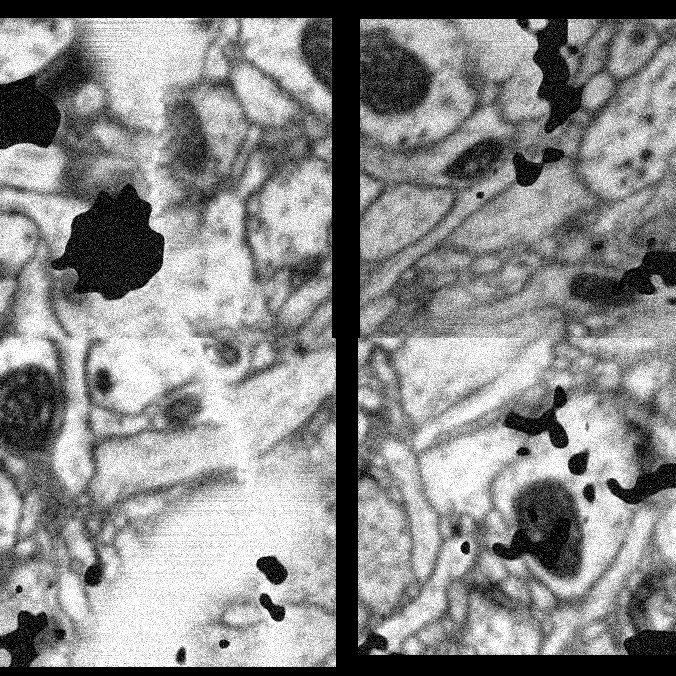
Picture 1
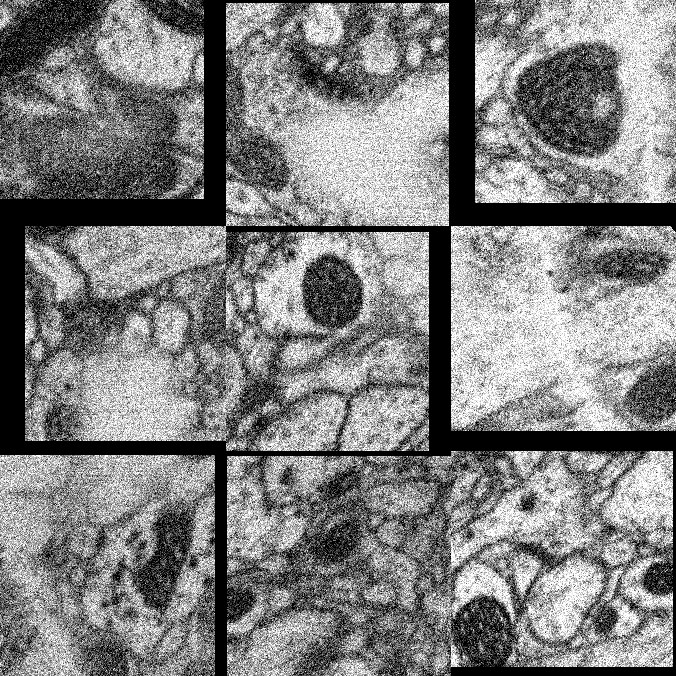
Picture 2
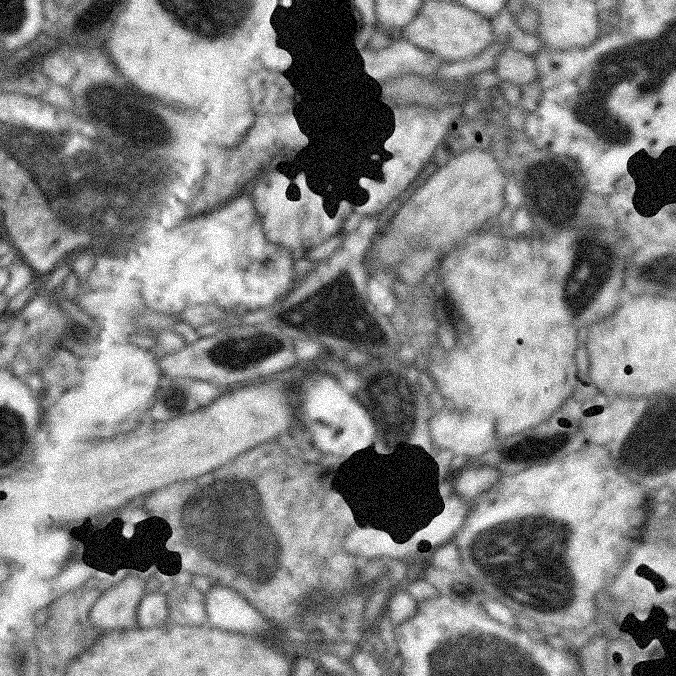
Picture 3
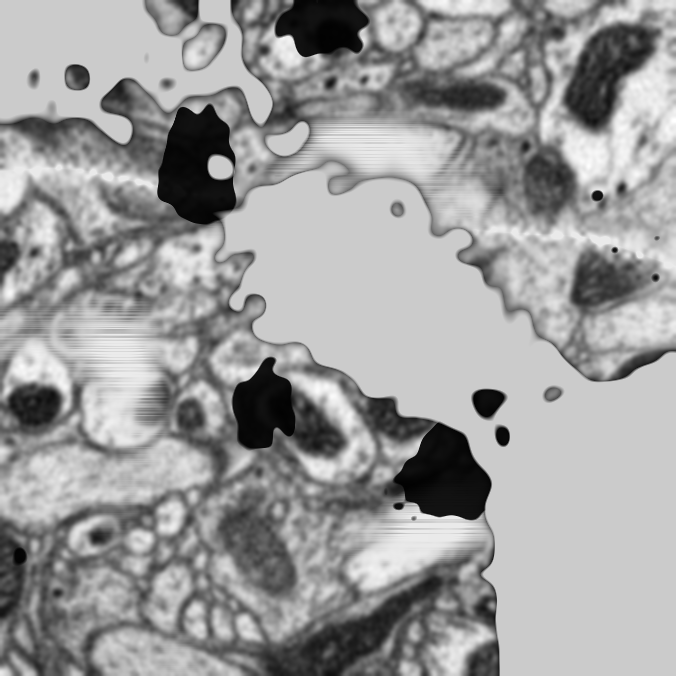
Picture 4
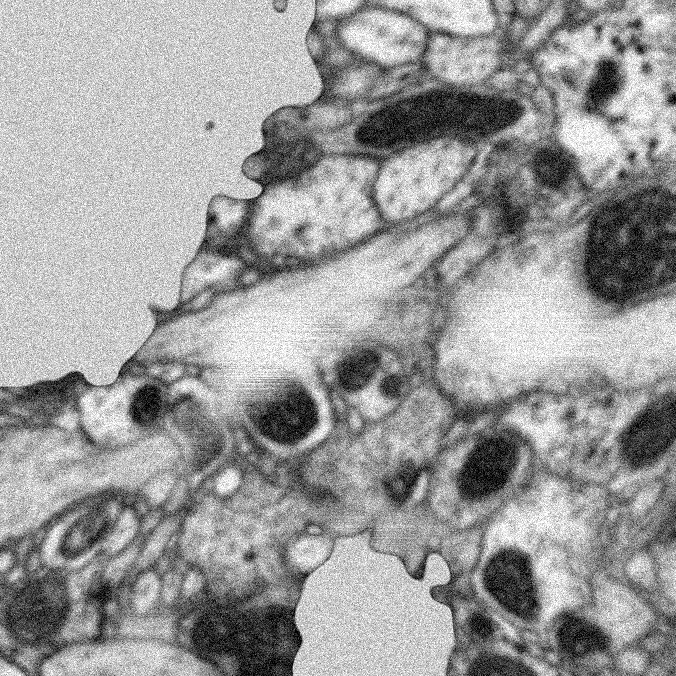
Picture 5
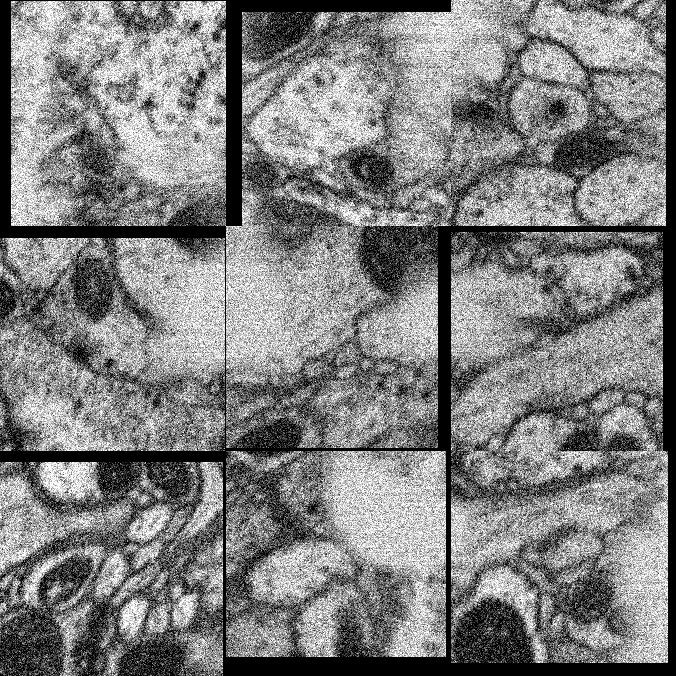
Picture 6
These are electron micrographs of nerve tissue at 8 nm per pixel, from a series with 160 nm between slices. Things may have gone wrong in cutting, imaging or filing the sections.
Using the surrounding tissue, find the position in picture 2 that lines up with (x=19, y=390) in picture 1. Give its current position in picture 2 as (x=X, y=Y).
(x=483, y=619)

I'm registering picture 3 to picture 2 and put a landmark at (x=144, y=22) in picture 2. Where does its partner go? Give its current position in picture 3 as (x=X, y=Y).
(x=165, y=38)

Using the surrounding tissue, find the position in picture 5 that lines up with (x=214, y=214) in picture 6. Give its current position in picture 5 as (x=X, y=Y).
(x=651, y=205)

